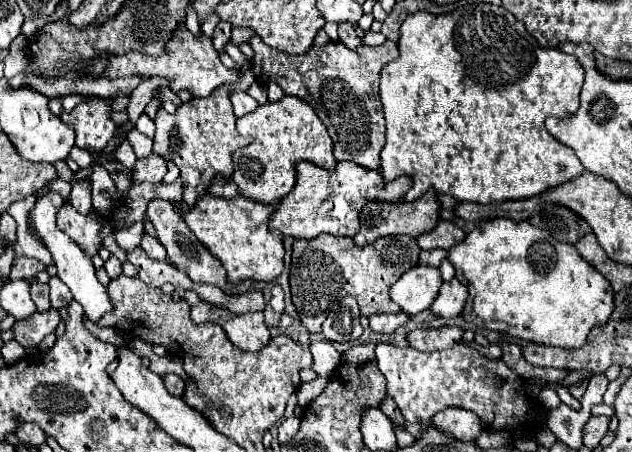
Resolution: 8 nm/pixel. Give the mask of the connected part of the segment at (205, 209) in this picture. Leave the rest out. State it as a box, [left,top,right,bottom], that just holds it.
[183,193,283,283]

